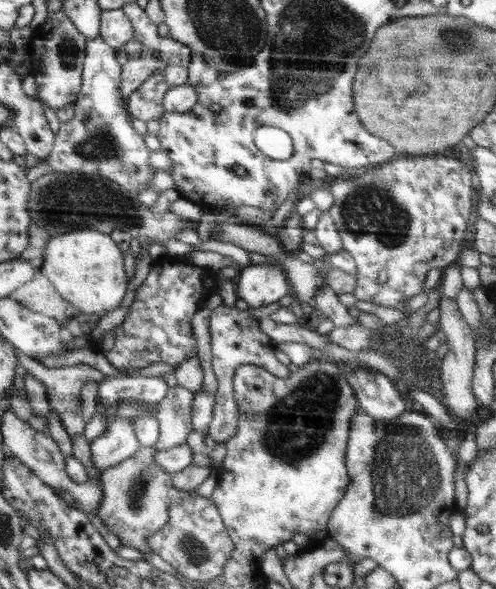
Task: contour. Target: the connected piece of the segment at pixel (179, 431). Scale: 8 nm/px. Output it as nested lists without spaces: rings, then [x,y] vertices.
[[[176,385],[158,403],[154,415],[159,423],[159,436],[154,447],[167,450],[182,445],[192,429],[194,393]]]

